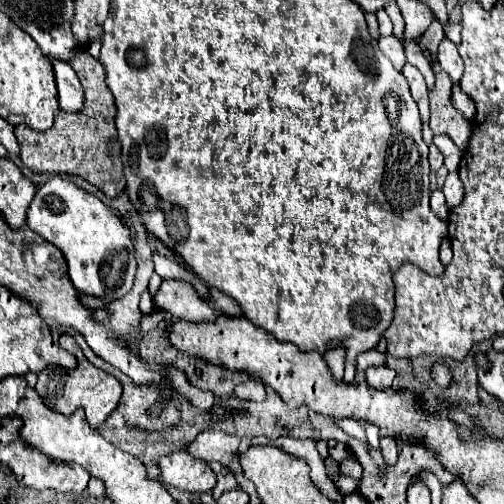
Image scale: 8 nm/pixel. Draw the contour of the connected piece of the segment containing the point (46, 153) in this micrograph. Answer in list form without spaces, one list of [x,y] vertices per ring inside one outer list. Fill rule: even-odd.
[[[81,52],[79,58],[71,58],[71,66],[85,90],[85,112],[69,114],[61,110],[55,116],[53,128],[47,132],[37,132],[25,124],[19,124],[15,128],[15,136],[21,146],[21,160],[27,168],[39,174],[51,172],[81,176],[113,198],[125,190],[125,174],[121,162],[121,142],[115,128],[117,106],[109,86],[105,84],[105,68],[89,52]]]

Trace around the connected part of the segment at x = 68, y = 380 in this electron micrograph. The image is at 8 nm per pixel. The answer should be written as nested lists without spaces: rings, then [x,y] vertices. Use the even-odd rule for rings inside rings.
[[[63,334],[59,338],[59,344],[69,350],[71,354],[77,356],[77,368],[73,370],[67,370],[67,368],[61,368],[61,366],[55,366],[55,368],[45,368],[39,372],[39,382],[35,386],[37,394],[51,406],[55,408],[57,412],[63,412],[63,414],[71,414],[75,412],[75,408],[85,408],[85,414],[87,414],[87,422],[91,424],[91,428],[99,428],[105,418],[117,408],[119,400],[121,400],[121,382],[117,378],[113,378],[111,374],[103,372],[101,368],[93,366],[85,356],[83,356],[83,350],[77,346],[75,338],[71,334]]]

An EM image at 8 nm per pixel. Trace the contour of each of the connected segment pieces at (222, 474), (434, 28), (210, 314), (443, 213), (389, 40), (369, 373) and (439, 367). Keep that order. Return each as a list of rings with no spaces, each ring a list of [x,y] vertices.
[[[219,464],[215,466],[215,474],[217,474],[217,484],[215,484],[215,488],[213,488],[213,498],[219,500],[219,496],[221,496],[223,492],[237,488],[237,480],[235,480],[233,472],[229,472],[227,468],[223,468],[223,466],[219,466]]]
[[[433,16],[433,22],[431,22],[431,26],[427,28],[427,32],[423,34],[423,38],[421,38],[421,48],[423,48],[423,54],[425,54],[425,58],[429,60],[429,62],[437,62],[437,46],[439,46],[439,42],[445,38],[445,34],[443,34],[443,26],[439,24],[439,20],[437,20],[437,16]]]
[[[165,280],[155,296],[155,304],[175,320],[207,322],[219,318],[219,312],[211,310],[211,306],[205,304],[195,288],[185,280]]]
[[[435,190],[435,192],[431,194],[431,210],[433,210],[441,220],[447,220],[449,208],[447,208],[447,204],[445,204],[445,196],[443,196],[441,190]]]
[[[381,36],[379,38],[379,48],[385,52],[385,56],[391,60],[391,64],[397,70],[403,70],[403,66],[407,64],[407,58],[405,58],[405,46],[403,46],[403,42],[399,38]]]
[[[371,366],[365,370],[365,378],[367,378],[367,384],[371,388],[389,388],[393,378],[395,378],[395,370],[387,368],[387,366]]]
[[[437,362],[437,364],[431,366],[431,378],[445,390],[445,388],[449,388],[453,374],[451,374],[451,370],[443,362]]]

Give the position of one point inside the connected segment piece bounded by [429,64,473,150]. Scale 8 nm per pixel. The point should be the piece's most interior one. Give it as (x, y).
(445, 119)

